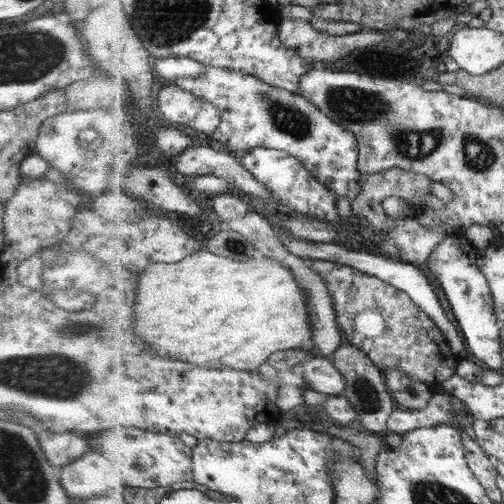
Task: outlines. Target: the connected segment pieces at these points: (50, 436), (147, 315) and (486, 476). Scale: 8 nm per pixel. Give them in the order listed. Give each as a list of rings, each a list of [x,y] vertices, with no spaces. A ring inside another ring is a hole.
[[[48,430],[37,433],[37,443],[41,447],[41,453],[45,460],[50,463],[54,470],[58,470],[62,466],[73,462],[83,453],[87,453],[87,446],[91,446],[92,442],[77,438],[69,432],[65,434],[55,434]]]
[[[207,250],[194,252],[176,263],[155,262],[139,276],[135,332],[159,356],[191,362],[201,369],[257,369],[267,363],[271,354],[306,349],[313,338],[306,294],[291,268],[265,256],[237,262]]]
[[[459,428],[459,432],[460,431],[461,442],[463,442],[463,448],[465,448],[467,466],[469,466],[469,469],[473,472],[473,476],[483,484],[487,496],[489,496],[493,502],[502,502],[503,494],[497,486],[496,477],[499,474],[496,471],[494,461],[482,451],[477,442],[470,439],[464,429]]]

